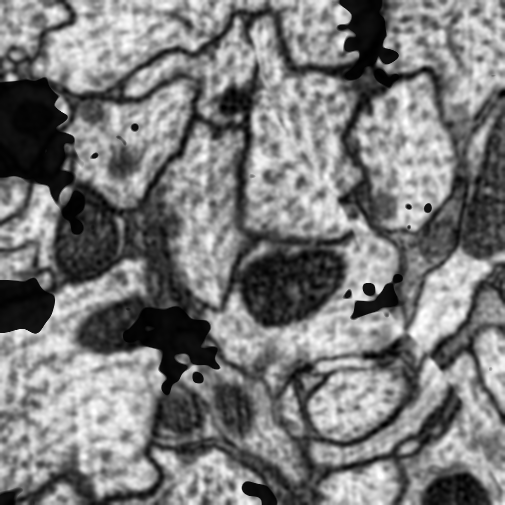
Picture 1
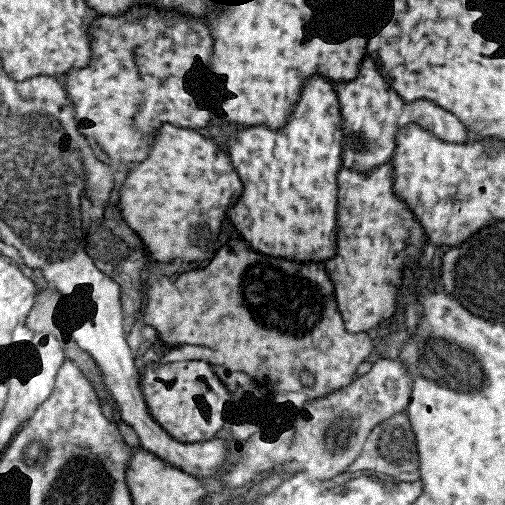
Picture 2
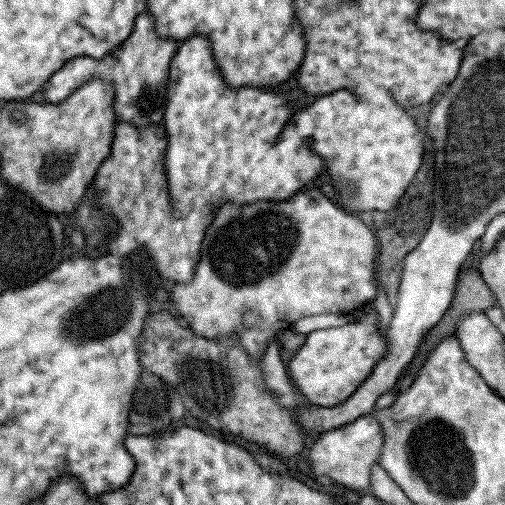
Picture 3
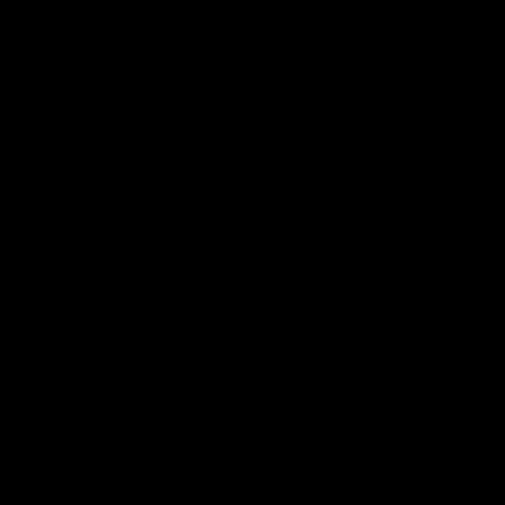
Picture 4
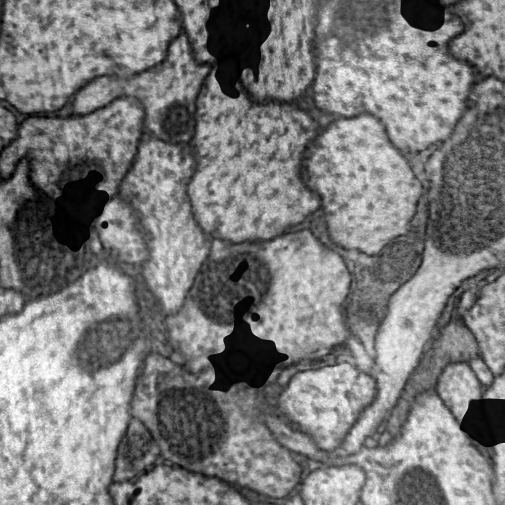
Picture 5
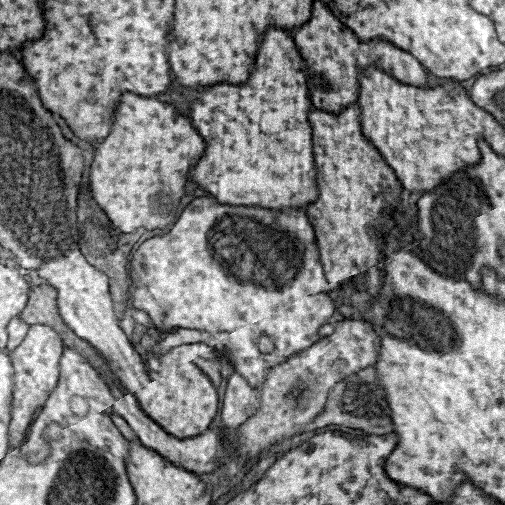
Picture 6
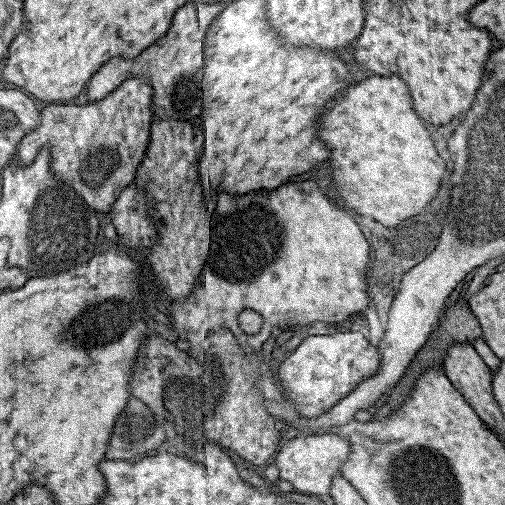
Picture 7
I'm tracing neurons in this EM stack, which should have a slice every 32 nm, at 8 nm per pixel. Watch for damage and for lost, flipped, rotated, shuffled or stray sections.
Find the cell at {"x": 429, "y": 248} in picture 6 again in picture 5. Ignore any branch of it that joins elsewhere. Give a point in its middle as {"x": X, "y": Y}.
{"x": 40, "y": 246}

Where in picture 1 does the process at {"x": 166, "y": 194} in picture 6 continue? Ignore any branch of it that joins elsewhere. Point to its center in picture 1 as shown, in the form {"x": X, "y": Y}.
{"x": 409, "y": 169}

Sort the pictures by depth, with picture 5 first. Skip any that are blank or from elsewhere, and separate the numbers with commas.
5, 7, 3, 1, 2, 6

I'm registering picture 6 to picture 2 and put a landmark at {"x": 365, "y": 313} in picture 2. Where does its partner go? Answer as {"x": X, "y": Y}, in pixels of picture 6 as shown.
{"x": 348, "y": 263}

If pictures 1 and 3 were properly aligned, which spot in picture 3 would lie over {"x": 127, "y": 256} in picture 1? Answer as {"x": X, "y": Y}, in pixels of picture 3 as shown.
{"x": 66, "y": 261}

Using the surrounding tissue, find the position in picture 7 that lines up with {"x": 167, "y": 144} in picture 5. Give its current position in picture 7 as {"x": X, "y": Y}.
{"x": 178, "y": 120}

